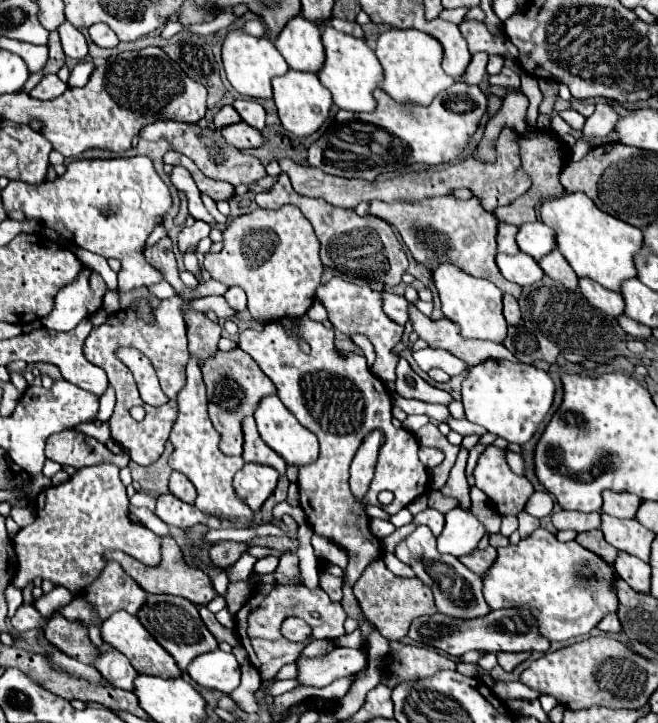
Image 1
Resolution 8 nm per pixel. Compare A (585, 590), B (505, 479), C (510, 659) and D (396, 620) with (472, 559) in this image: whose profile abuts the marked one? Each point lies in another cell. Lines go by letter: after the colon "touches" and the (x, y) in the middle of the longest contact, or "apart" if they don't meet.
A: touches (491, 564)
B: apart
C: apart
D: apart

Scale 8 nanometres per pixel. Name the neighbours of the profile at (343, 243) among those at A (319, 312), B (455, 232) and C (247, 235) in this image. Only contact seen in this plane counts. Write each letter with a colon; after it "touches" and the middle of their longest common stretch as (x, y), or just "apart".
A: apart
B: touches (388, 224)
C: touches (307, 219)

